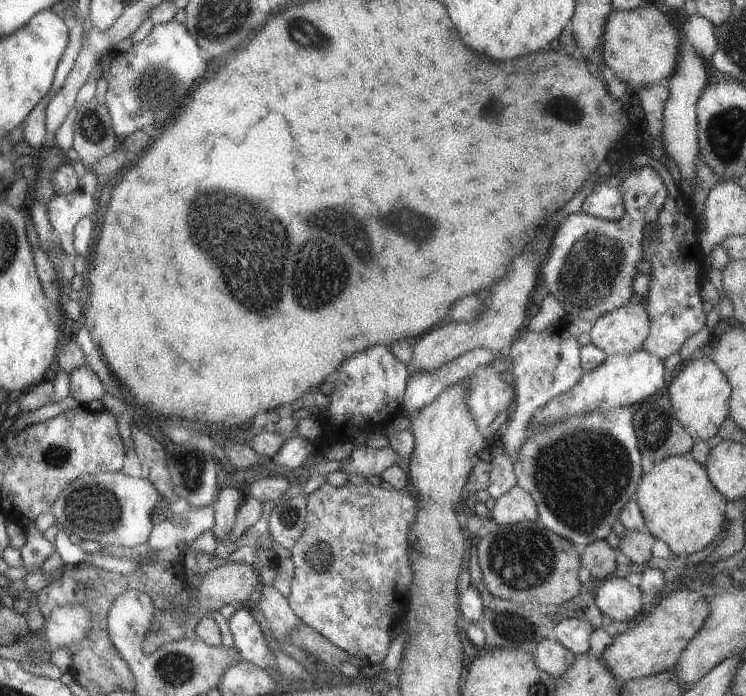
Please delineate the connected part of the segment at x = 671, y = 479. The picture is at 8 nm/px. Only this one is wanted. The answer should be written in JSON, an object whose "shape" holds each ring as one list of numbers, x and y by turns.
{"shape":[[672,455,656,463,652,472,641,476,634,497,642,511,645,530,626,530,617,549,633,564,650,560,656,539,664,541,674,554,689,555,701,551,711,542,718,542,724,534,728,520,725,516,727,500,710,482,705,465,689,455]]}

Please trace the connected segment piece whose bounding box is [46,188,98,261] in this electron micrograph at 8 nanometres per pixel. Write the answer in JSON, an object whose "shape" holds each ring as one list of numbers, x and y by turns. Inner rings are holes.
{"shape":[[79,188,65,195,54,195,47,202,47,217,57,232,60,246,71,261,77,256,73,245,76,223,96,210,97,196,86,194]]}

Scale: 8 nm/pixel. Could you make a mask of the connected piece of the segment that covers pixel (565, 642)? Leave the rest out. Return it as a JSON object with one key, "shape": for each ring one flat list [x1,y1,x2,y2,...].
{"shape":[[576,617,561,620,547,634,547,638,559,642,576,656,587,653,590,649,590,634,595,628,591,622]]}

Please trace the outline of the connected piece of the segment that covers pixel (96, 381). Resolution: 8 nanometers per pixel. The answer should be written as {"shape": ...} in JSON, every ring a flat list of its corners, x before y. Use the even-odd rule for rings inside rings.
{"shape":[[86,363,80,368,73,370,69,377,70,395,83,406,86,406,92,400,101,400,104,393,106,393,101,378]]}

